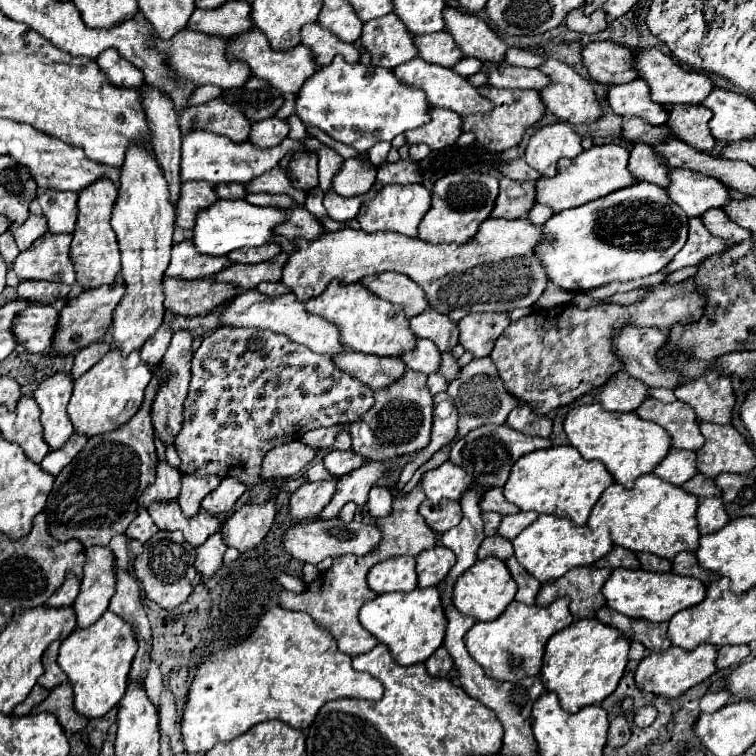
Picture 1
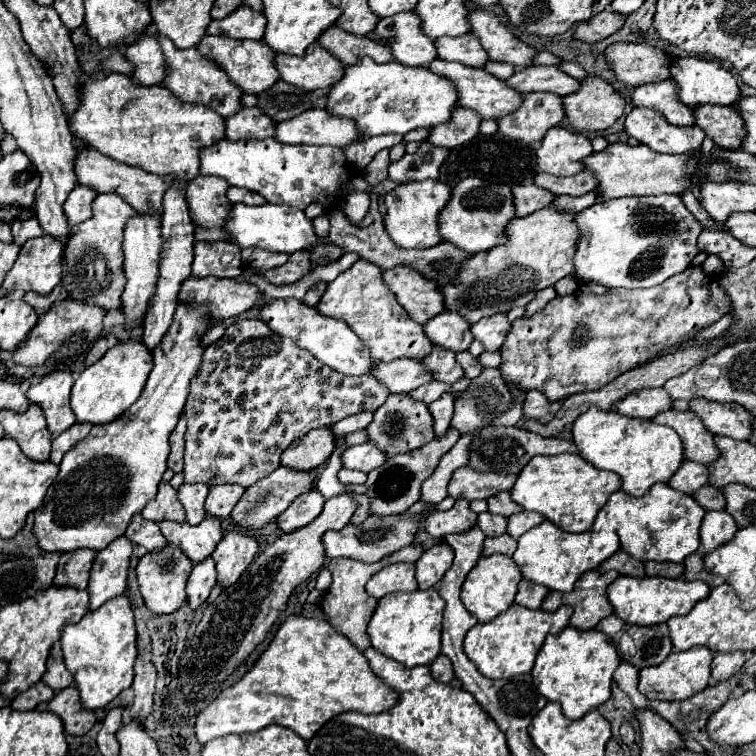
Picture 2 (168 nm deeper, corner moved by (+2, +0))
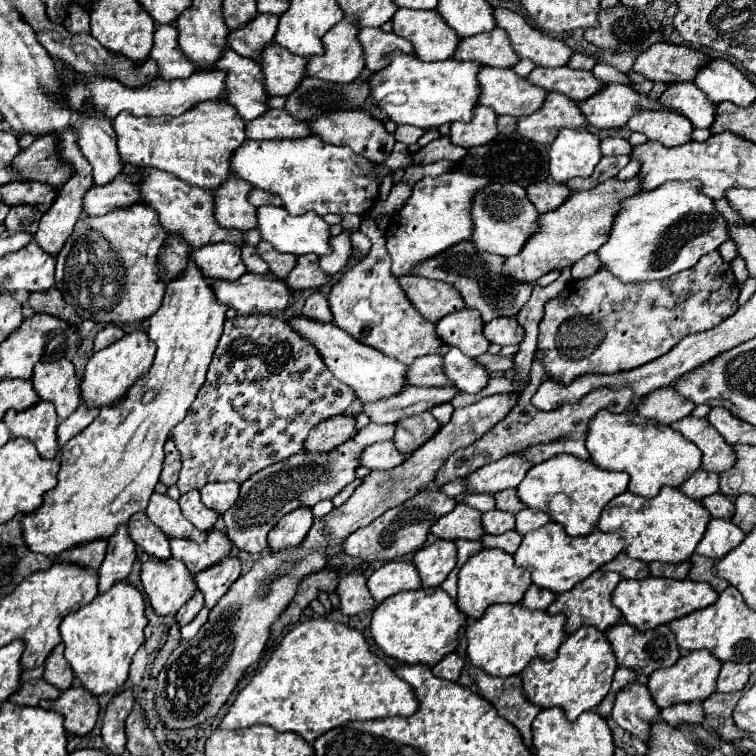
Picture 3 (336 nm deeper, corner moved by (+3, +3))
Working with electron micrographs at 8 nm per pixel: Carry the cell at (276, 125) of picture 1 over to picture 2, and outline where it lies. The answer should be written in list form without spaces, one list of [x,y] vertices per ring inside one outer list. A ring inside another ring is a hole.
[[[306,110],[298,118],[290,118],[276,126],[278,142],[284,144],[328,144],[346,146],[360,140],[356,124],[346,118],[330,116],[326,110]]]

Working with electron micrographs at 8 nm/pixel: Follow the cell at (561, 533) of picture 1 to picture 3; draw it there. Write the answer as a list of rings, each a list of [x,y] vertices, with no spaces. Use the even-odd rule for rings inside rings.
[[[549,521],[545,527],[527,533],[513,557],[519,567],[531,573],[531,579],[537,587],[559,595],[559,593],[571,591],[579,581],[589,577],[601,565],[613,561],[623,549],[625,549],[625,543],[617,533],[593,531],[587,537],[571,537],[565,533],[561,525],[557,525],[555,521]]]

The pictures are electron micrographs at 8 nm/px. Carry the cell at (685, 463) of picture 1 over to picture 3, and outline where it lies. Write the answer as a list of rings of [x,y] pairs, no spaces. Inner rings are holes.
[[[699,469],[699,471],[693,473],[679,489],[681,489],[687,497],[691,497],[691,499],[695,499],[695,501],[701,501],[703,497],[709,497],[709,495],[719,493],[719,475]]]

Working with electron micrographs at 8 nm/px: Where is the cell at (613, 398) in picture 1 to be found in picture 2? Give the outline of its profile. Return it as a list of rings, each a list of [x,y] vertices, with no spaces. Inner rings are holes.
[[[646,388],[636,390],[634,394],[628,394],[622,398],[622,402],[614,404],[614,410],[622,416],[634,416],[634,418],[654,418],[658,412],[670,410],[672,398],[666,394],[664,388]]]

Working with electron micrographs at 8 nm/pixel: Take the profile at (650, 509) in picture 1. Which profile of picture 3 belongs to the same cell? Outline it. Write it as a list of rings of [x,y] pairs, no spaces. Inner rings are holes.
[[[663,487],[657,497],[645,499],[637,497],[629,491],[617,495],[601,513],[597,529],[599,531],[615,531],[627,541],[625,553],[631,559],[639,559],[643,563],[665,561],[665,563],[681,563],[687,561],[697,543],[701,541],[707,523],[711,521],[709,511],[699,501],[689,499],[675,487]]]

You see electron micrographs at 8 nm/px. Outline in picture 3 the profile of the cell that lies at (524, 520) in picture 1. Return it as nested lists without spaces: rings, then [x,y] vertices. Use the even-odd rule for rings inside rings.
[[[527,507],[527,509],[523,509],[523,511],[517,513],[517,527],[515,527],[515,531],[521,533],[521,535],[525,535],[525,533],[529,533],[533,529],[543,527],[545,523],[549,523],[549,515],[547,513],[535,511],[535,509]]]

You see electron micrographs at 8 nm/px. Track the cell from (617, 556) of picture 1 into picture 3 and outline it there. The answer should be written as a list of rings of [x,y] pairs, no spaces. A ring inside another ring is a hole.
[[[627,553],[617,555],[617,559],[605,563],[605,567],[601,567],[603,571],[617,571],[623,579],[645,579],[649,577],[649,565],[631,559]]]

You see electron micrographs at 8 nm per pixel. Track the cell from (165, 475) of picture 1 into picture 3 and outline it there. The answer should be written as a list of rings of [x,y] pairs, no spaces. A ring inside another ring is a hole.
[[[153,493],[145,513],[169,539],[191,539],[191,541],[197,541],[197,543],[203,543],[207,539],[207,533],[195,529],[183,517],[179,503],[169,499],[167,495]]]

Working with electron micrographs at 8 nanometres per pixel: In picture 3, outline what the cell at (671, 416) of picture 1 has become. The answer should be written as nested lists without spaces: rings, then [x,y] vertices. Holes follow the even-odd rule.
[[[687,417],[681,419],[681,423],[671,425],[675,431],[685,435],[689,441],[693,441],[703,451],[703,469],[721,473],[733,467],[735,463],[735,451],[731,445],[717,433],[717,429],[707,421],[699,417]]]

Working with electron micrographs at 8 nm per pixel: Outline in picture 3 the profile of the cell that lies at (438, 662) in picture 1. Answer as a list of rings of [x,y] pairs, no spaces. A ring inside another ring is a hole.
[[[449,653],[433,667],[433,675],[447,681],[459,681],[463,665],[465,665],[465,659],[459,653]]]

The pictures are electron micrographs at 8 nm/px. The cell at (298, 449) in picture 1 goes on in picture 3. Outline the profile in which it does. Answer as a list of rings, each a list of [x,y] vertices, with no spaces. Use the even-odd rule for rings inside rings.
[[[335,415],[329,417],[325,421],[321,421],[317,427],[313,427],[313,431],[309,433],[307,451],[331,451],[337,445],[349,441],[353,435],[357,433],[355,429],[355,417],[353,415]]]

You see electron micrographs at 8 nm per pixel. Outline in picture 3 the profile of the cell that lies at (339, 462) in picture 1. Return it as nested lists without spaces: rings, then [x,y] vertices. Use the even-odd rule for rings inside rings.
[[[393,441],[373,443],[361,453],[361,465],[367,469],[393,469],[405,461],[405,455],[397,451]]]

